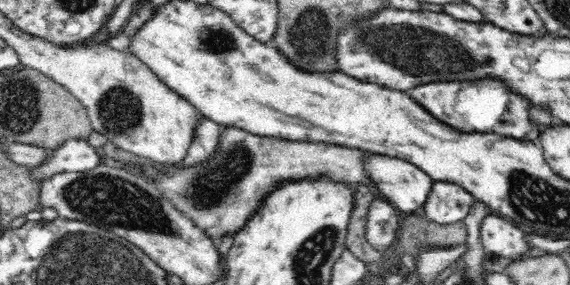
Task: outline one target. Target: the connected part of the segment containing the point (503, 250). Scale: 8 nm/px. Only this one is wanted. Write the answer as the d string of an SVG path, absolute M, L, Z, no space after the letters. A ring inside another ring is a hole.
M488 214L480 224L481 243L487 256L510 256L519 258L527 252L525 235L511 220L495 214Z

